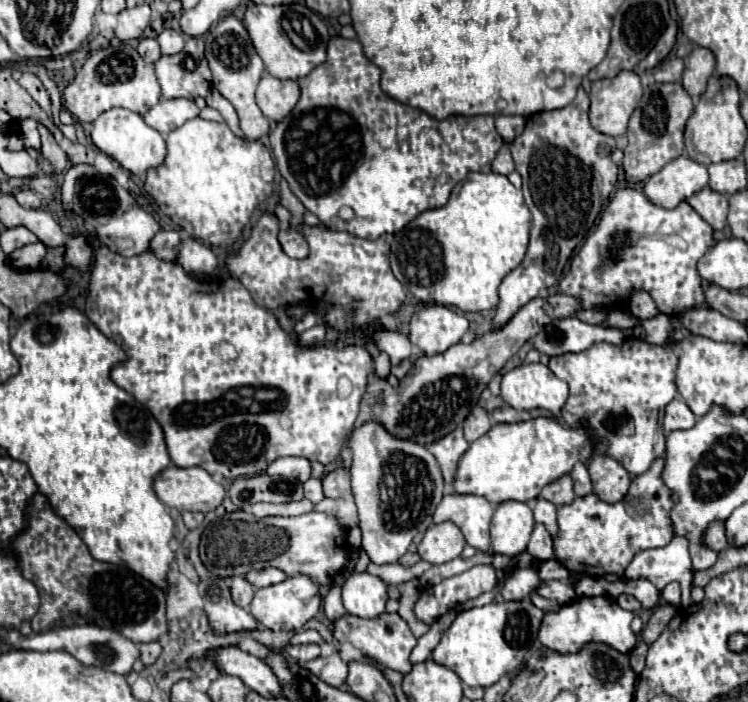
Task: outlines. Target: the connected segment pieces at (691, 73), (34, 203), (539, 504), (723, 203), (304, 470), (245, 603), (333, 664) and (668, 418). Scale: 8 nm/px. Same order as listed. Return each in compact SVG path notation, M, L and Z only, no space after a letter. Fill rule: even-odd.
M696 46L690 52L690 56L686 58L686 70L684 70L682 86L684 86L684 90L688 90L688 94L694 100L706 90L706 82L712 76L714 68L716 68L716 58L714 58L712 50L708 50L708 48Z
M28 188L18 190L14 196L16 196L16 200L18 200L18 204L22 208L40 208L40 204L42 204L40 198L38 198L38 194L32 192L32 190L28 190Z
M538 498L532 512L534 512L534 520L544 524L544 528L550 532L550 536L556 536L556 530L558 530L558 526L556 526L556 504L552 504L544 498Z
M702 188L700 192L692 194L688 198L688 204L714 228L722 230L726 226L726 214L728 214L728 196L714 192L712 188Z
M284 456L274 460L268 470L268 474L280 474L286 478L296 478L300 482L306 482L312 478L312 464L306 458L298 458L298 456Z
M242 576L232 578L232 600L238 606L248 608L250 602L252 602L252 598L254 598L254 586L246 578L242 578Z
M336 652L330 656L320 656L316 660L310 660L304 664L304 668L330 686L342 686L348 674L348 664Z
M674 398L664 410L662 428L666 434L670 434L672 430L688 430L694 426L694 422L696 422L696 416L688 408L688 404L684 400Z

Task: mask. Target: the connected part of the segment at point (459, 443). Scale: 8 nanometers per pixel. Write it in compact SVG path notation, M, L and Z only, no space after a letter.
M456 428L454 432L442 436L440 440L428 444L428 450L434 454L434 458L440 464L446 492L452 490L452 478L454 478L454 472L458 466L458 458L464 454L466 448L468 448L468 442L464 440L462 428Z

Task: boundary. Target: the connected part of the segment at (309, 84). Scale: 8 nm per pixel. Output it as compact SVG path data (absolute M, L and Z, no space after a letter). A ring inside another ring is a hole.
M342 36L330 38L326 62L298 80L302 90L298 104L270 132L276 166L306 210L316 214L330 230L344 230L368 240L402 230L416 214L444 206L452 188L464 180L468 172L490 172L492 160L504 142L494 128L494 116L450 116L436 120L418 108L388 98L380 90L380 74L380 68L364 56L358 40ZM314 116L314 124L318 126L310 122ZM344 206L354 210L352 220L338 218Z

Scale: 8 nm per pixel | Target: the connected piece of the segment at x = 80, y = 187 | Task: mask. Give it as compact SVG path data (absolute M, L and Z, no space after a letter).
M76 164L64 174L62 182L62 206L66 210L78 212L84 222L88 222L102 244L120 256L138 256L150 248L150 240L160 230L160 224L152 214L142 210L130 192L122 188L112 176L100 176L94 166Z

